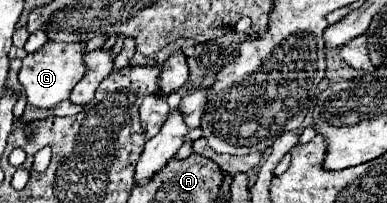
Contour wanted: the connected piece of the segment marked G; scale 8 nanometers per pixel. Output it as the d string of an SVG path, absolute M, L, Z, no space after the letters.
M45 42L37 52L27 54L23 58L23 66L19 72L19 82L25 88L27 104L37 108L53 108L61 100L67 100L75 84L85 76L85 42Z

